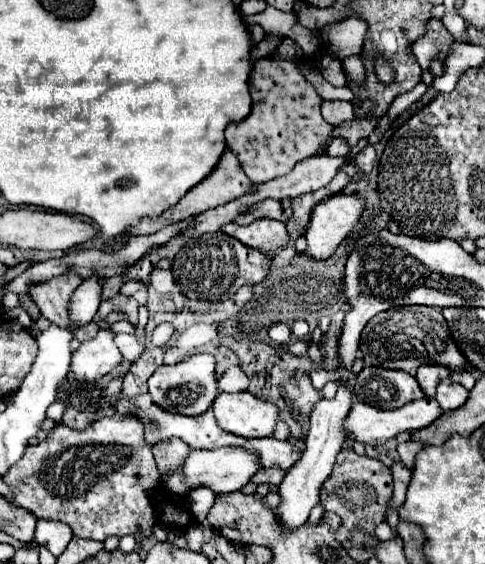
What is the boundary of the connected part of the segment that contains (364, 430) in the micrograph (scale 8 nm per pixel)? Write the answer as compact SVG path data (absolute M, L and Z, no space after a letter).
M420 398L420 400L414 400L396 410L378 410L378 408L366 406L364 402L354 402L350 414L346 416L344 426L346 426L346 434L354 434L354 442L378 446L390 438L396 438L400 432L412 432L412 430L430 426L430 422L436 422L438 414L442 414L442 412L444 410L438 406L438 402L434 398Z

